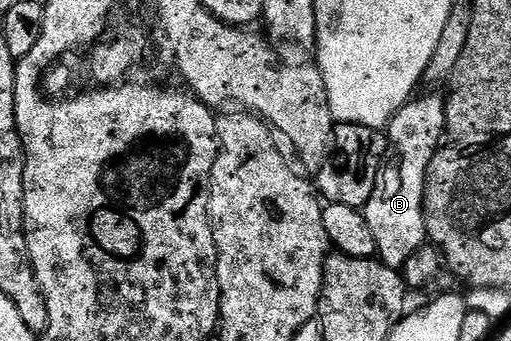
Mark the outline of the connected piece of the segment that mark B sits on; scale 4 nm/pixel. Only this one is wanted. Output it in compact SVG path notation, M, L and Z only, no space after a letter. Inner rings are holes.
M429 91L426 97L414 96L390 119L387 126L387 152L382 164L375 191L371 191L371 199L364 207L364 215L371 227L371 235L375 235L377 257L388 269L404 270L407 259L415 255L427 243L425 232L425 180L427 171L433 162L433 156L445 133L445 97L440 92Z

